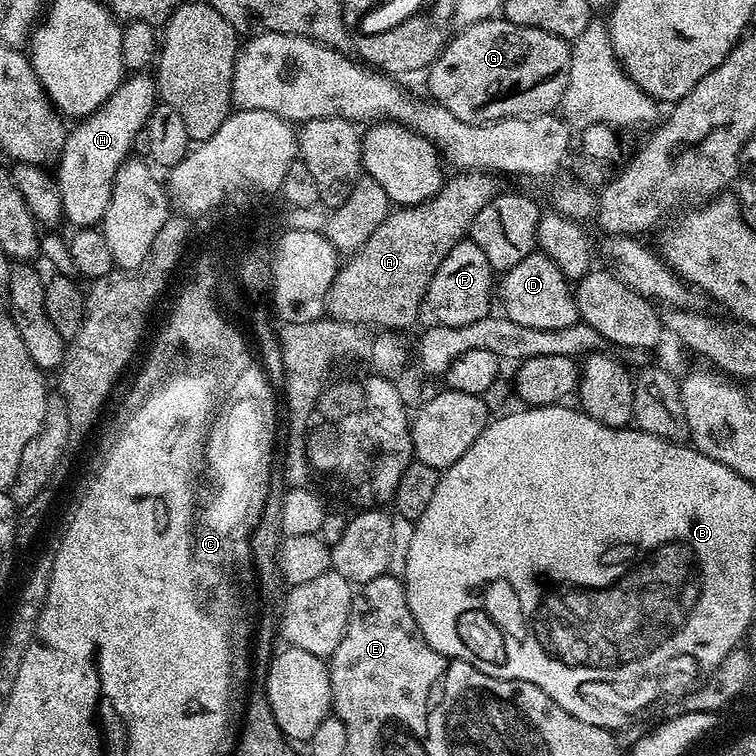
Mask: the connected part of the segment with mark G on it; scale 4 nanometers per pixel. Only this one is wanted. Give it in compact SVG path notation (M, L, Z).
M503 18L483 20L469 28L459 29L440 51L440 57L426 69L427 95L450 110L454 118L467 124L491 124L494 120L543 116L561 107L566 82L570 78L571 57L571 43L554 34L546 34L546 30L514 26L514 22Z

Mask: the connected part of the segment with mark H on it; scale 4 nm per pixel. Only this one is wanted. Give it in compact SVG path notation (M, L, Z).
M132 74L120 83L118 90L106 100L101 108L83 117L77 123L80 125L67 133L64 149L61 151L60 159L54 168L54 177L62 194L63 219L67 223L72 223L73 229L94 228L103 221L106 206L110 206L114 178L133 151L135 135L139 131L147 129L148 119L155 110L157 103L158 93L155 79L148 74Z

